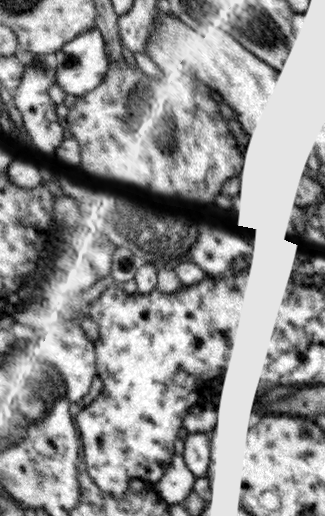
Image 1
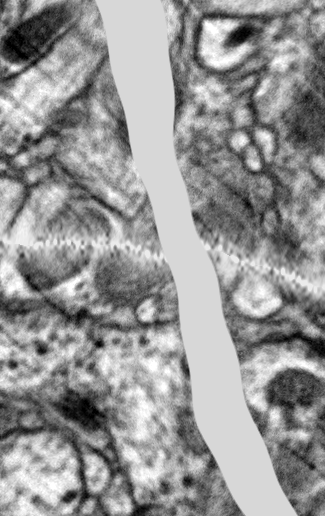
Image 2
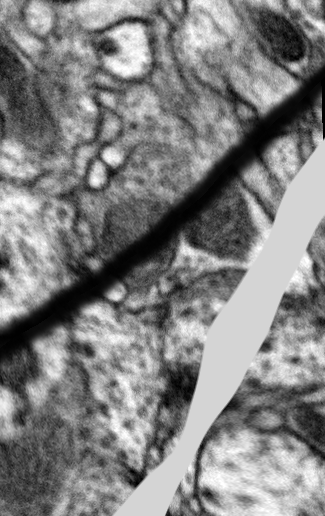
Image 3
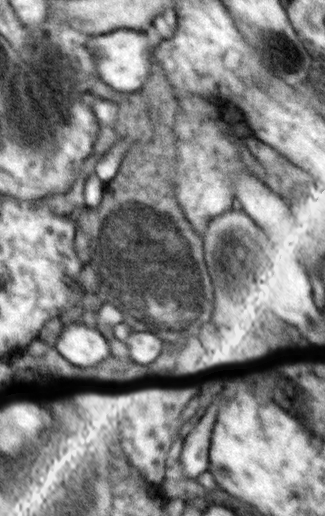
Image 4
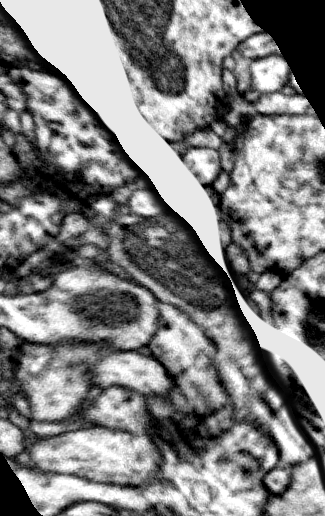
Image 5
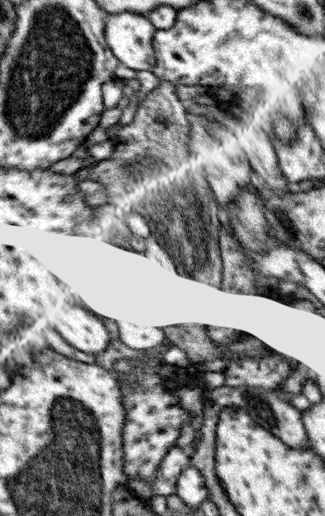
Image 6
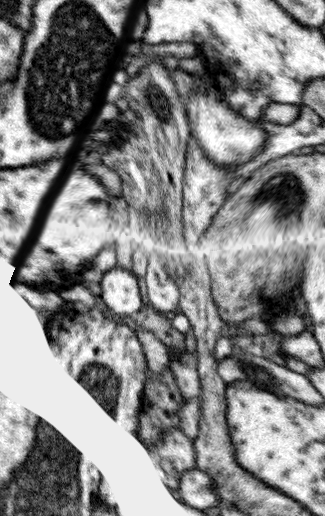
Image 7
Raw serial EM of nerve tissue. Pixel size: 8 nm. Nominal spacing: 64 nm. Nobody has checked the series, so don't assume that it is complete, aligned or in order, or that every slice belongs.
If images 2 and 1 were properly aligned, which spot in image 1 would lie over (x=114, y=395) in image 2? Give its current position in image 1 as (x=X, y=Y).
(x=174, y=372)

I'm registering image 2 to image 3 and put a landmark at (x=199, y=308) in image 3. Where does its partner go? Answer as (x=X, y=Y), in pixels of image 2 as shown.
(x=58, y=337)

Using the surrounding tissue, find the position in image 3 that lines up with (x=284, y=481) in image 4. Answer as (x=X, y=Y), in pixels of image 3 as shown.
(x=295, y=501)

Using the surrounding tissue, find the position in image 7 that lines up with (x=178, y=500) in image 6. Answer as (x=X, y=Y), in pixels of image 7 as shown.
(x=187, y=501)

